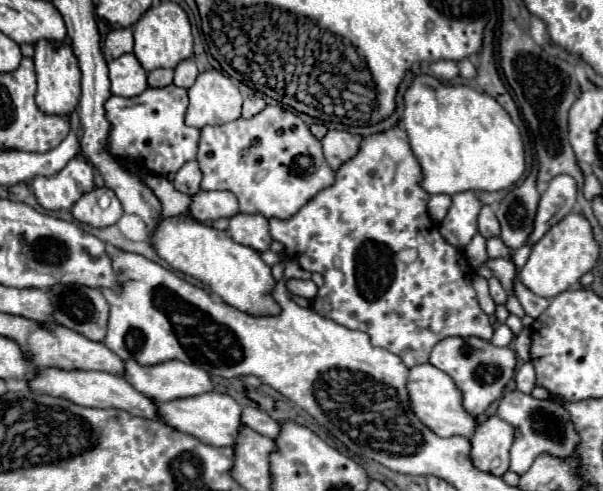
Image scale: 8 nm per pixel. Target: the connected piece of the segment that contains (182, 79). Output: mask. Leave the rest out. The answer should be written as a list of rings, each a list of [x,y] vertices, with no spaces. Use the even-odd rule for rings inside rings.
[[[186,59],[184,63],[178,63],[178,67],[174,69],[174,85],[188,89],[196,81],[196,75],[198,75],[196,61],[194,59]]]

